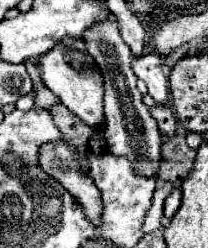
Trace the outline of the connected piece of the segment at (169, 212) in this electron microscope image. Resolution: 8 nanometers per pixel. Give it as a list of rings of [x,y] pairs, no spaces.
[[[174,188],[174,190],[170,192],[170,196],[166,198],[166,202],[164,202],[164,216],[166,216],[166,218],[172,218],[172,216],[176,214],[176,210],[178,210],[178,206],[180,206],[180,196],[182,196],[180,188]]]

